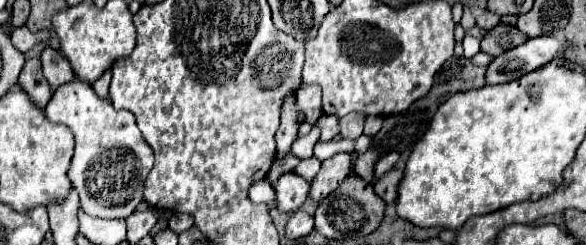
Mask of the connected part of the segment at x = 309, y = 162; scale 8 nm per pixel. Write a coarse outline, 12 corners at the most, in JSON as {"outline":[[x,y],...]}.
{"outline":[[318,158],[302,160],[292,172],[312,182],[320,170]]}

